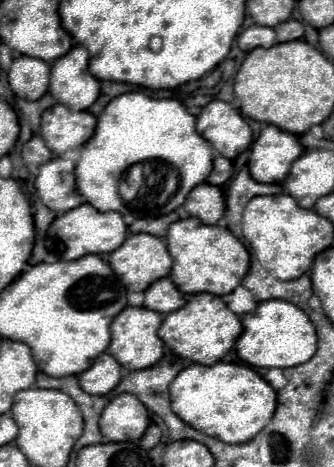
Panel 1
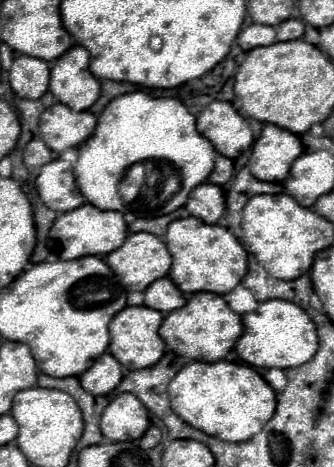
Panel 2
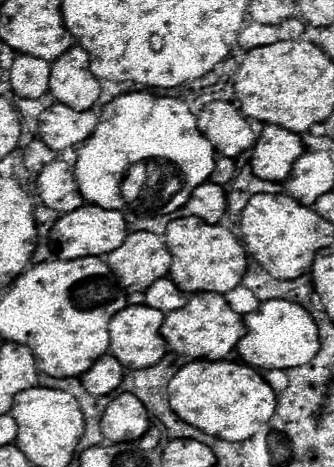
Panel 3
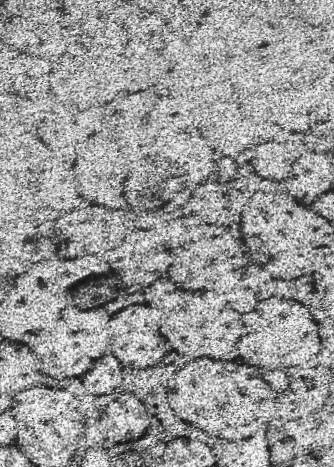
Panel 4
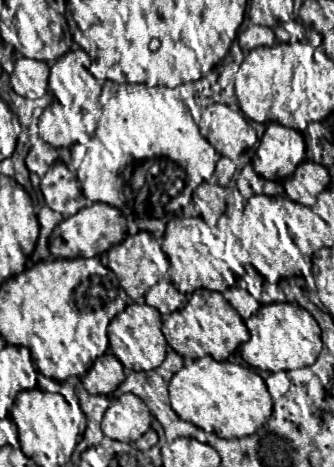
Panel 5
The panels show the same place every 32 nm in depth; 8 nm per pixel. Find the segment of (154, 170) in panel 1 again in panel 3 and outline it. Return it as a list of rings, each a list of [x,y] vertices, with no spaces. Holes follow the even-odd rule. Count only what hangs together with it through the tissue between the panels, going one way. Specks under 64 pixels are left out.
[[[140,90],[140,92],[128,92],[128,94],[120,94],[116,96],[112,102],[108,102],[104,106],[102,112],[102,120],[96,126],[94,134],[88,140],[82,140],[76,146],[78,152],[78,160],[76,160],[76,180],[80,186],[80,192],[84,194],[84,198],[92,204],[98,204],[102,208],[112,208],[112,210],[124,210],[126,208],[126,200],[122,196],[118,196],[118,186],[120,180],[124,178],[122,172],[128,172],[128,168],[136,162],[144,162],[150,170],[150,178],[154,174],[156,180],[148,180],[148,214],[150,216],[164,216],[174,212],[176,208],[184,206],[192,194],[192,190],[206,182],[216,166],[216,150],[212,148],[212,144],[196,130],[196,120],[190,114],[190,110],[178,102],[176,98],[168,98],[168,96],[154,96],[148,90]]]

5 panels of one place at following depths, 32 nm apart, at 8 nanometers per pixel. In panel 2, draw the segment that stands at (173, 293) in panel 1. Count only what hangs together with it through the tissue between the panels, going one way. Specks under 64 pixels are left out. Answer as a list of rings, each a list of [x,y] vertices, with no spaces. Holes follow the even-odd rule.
[[[168,276],[152,282],[144,294],[146,294],[144,304],[164,314],[186,304],[186,296],[180,292],[180,288],[176,288],[174,282],[170,282]]]

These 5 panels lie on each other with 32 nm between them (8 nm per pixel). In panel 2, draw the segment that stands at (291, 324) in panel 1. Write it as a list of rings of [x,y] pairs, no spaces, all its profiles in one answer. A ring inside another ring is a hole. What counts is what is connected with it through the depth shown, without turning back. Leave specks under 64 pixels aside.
[[[264,300],[254,312],[242,316],[244,334],[236,348],[242,360],[256,368],[292,368],[308,362],[318,350],[316,326],[310,316],[294,302],[288,300]]]

